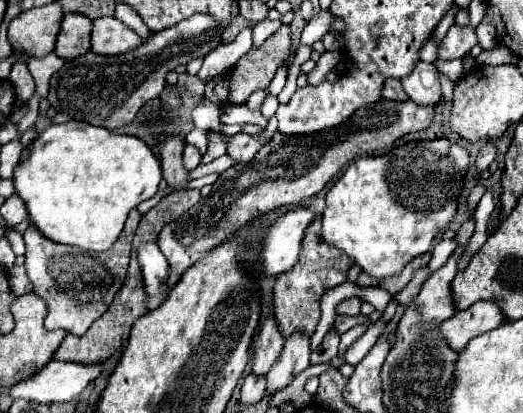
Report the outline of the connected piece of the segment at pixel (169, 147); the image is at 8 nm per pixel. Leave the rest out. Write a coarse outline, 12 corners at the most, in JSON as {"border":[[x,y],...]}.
{"border":[[161,140],[163,176],[171,188],[185,188],[189,170],[183,166],[185,142]]}

